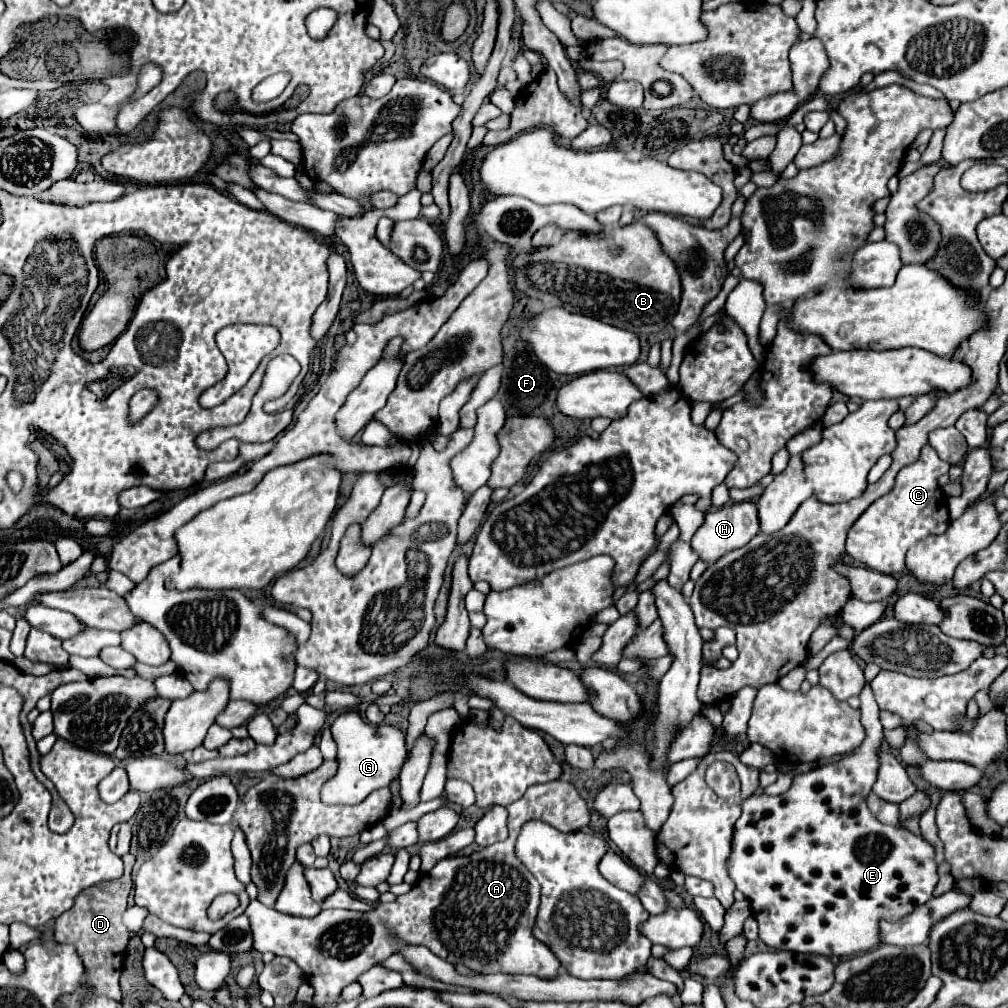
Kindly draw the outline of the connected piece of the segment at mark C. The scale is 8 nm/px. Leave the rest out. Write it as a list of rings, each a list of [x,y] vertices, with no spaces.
[[[925,444],[919,458],[899,470],[891,494],[885,494],[883,498],[875,500],[871,508],[867,508],[849,528],[845,544],[847,556],[871,570],[899,576],[905,570],[907,550],[915,542],[933,534],[941,534],[949,526],[947,498],[937,484],[937,478],[947,470],[949,464],[941,460],[929,444]]]

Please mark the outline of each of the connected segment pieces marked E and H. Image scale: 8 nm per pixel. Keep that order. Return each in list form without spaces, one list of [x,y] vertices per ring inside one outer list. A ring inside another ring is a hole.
[[[869,684],[863,688],[859,700],[861,700],[861,724],[867,732],[867,738],[859,746],[857,754],[853,754],[849,758],[843,758],[835,764],[817,766],[817,768],[813,768],[805,774],[795,774],[791,788],[781,796],[761,794],[761,796],[749,796],[747,800],[741,802],[743,812],[741,812],[737,824],[735,824],[731,856],[727,860],[727,872],[729,872],[731,880],[735,882],[737,890],[741,890],[747,896],[747,900],[751,904],[751,914],[759,922],[759,938],[767,946],[773,946],[773,948],[779,948],[779,950],[791,950],[791,952],[811,952],[811,954],[821,954],[821,956],[853,956],[853,954],[859,954],[859,952],[867,952],[867,950],[879,946],[879,922],[881,920],[897,922],[903,916],[911,914],[911,910],[915,910],[917,906],[931,900],[933,890],[937,886],[939,876],[937,876],[937,864],[935,864],[935,850],[931,848],[931,844],[925,842],[923,838],[911,834],[905,828],[881,824],[877,818],[873,818],[873,814],[865,806],[865,798],[869,796],[869,792],[875,784],[875,774],[877,774],[877,768],[879,768],[877,752],[879,752],[881,742],[883,742],[883,726],[879,722],[879,706],[875,702],[875,696],[873,696]]]
[[[753,502],[713,508],[711,512],[705,514],[703,524],[693,534],[691,548],[699,554],[699,560],[711,564],[711,562],[717,562],[719,558],[723,558],[727,552],[745,546],[757,532],[759,532],[759,520],[757,520],[757,506]]]

